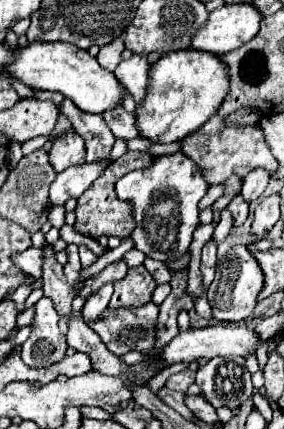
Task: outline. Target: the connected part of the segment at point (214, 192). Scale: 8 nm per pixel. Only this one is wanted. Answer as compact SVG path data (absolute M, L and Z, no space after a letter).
M212 185L212 187L208 189L208 193L206 193L206 197L200 201L200 211L206 209L208 205L212 205L212 203L214 203L218 197L222 197L222 195L224 195L224 185L216 185L216 187Z

